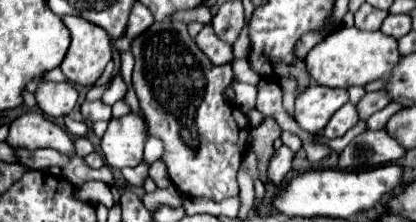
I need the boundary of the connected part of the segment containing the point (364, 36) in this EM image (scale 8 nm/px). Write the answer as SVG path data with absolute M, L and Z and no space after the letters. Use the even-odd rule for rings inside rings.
M340 27L322 39L306 55L306 67L318 85L348 89L352 85L366 85L388 75L396 61L400 61L398 41L382 31L360 31L356 27Z

